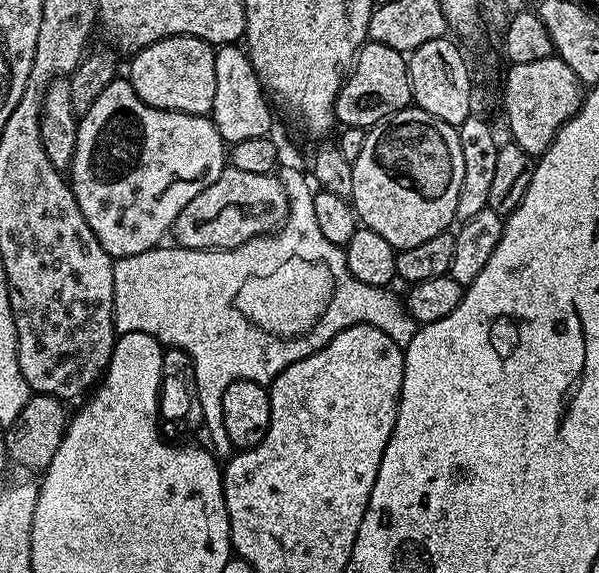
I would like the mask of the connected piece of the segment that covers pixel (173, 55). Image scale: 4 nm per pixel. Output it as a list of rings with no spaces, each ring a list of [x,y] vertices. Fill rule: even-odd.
[[[167,37],[158,43],[154,43],[150,47],[140,50],[131,58],[132,74],[130,80],[134,91],[138,95],[138,99],[142,99],[142,103],[146,103],[150,107],[158,107],[162,111],[178,111],[179,113],[189,113],[190,115],[198,115],[199,117],[211,114],[214,107],[214,59],[216,58],[216,49],[209,45],[208,42],[198,39],[197,37]]]

